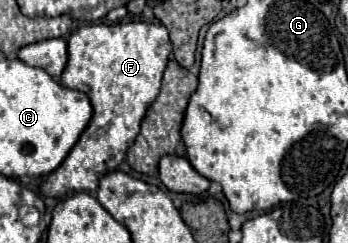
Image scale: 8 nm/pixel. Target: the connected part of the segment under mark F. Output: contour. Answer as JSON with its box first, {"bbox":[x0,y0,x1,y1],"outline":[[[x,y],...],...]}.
{"bbox":[41,24,171,198],"outline":[[[87,24],[67,38],[67,66],[59,84],[85,92],[93,106],[93,116],[77,144],[61,166],[43,176],[41,194],[63,198],[73,192],[95,192],[99,178],[113,172],[139,134],[139,124],[147,106],[157,98],[165,66],[171,56],[169,32],[161,24]]]}

